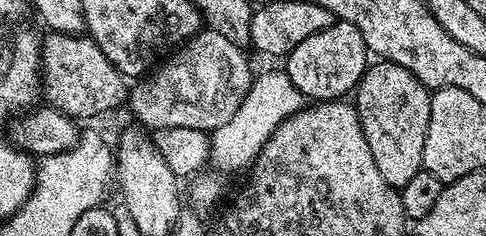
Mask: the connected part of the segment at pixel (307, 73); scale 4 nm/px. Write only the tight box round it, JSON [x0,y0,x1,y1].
[285,21,369,101]

